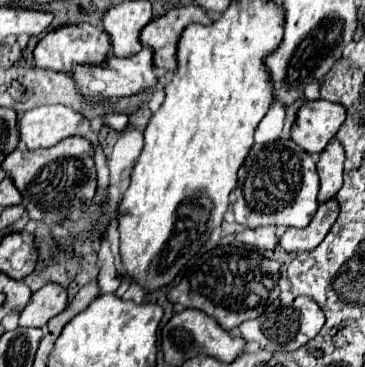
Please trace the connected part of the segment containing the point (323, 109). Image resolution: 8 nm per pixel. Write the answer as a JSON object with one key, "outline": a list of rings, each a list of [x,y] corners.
{"outline":[[[322,98],[304,102],[292,126],[292,140],[310,154],[320,154],[334,134],[344,124],[346,110],[342,104],[326,102]]]}

